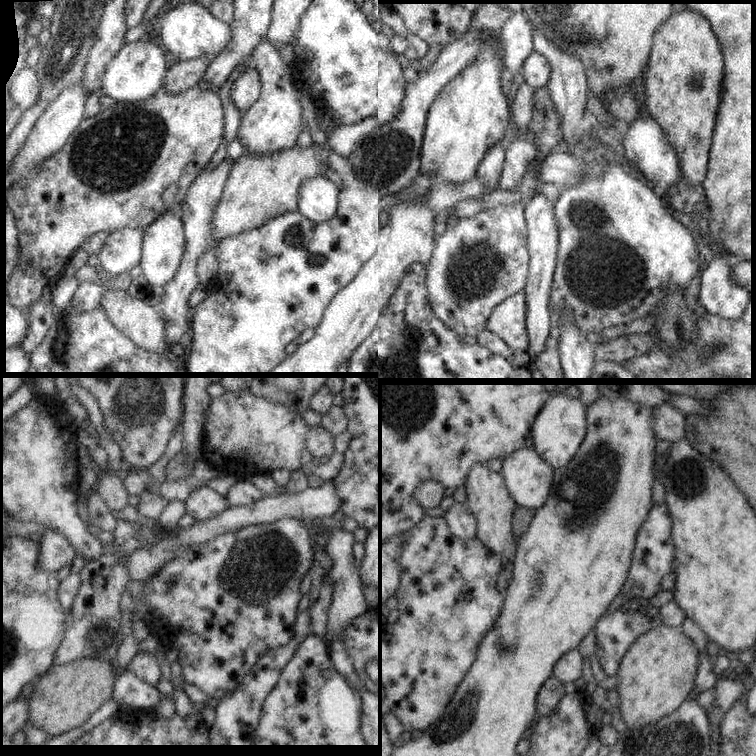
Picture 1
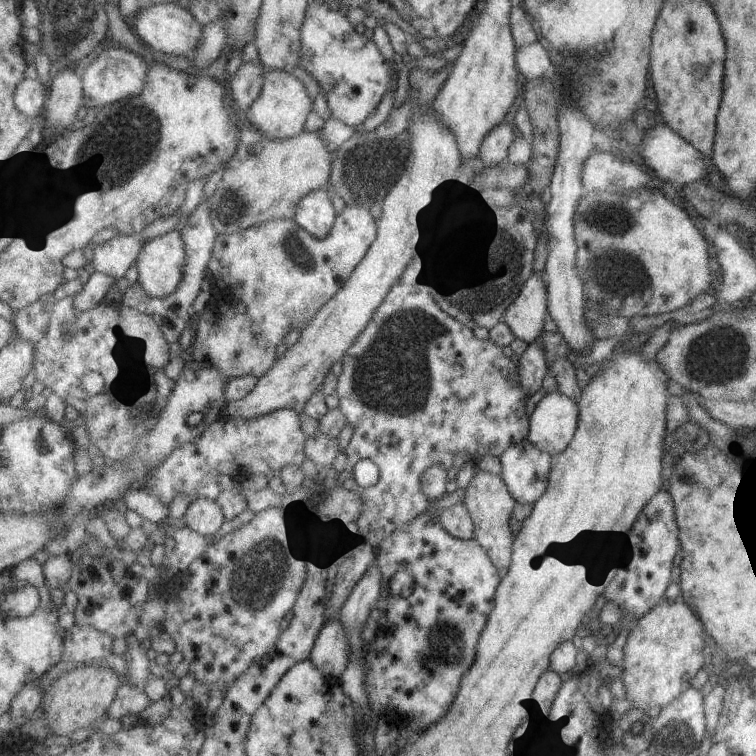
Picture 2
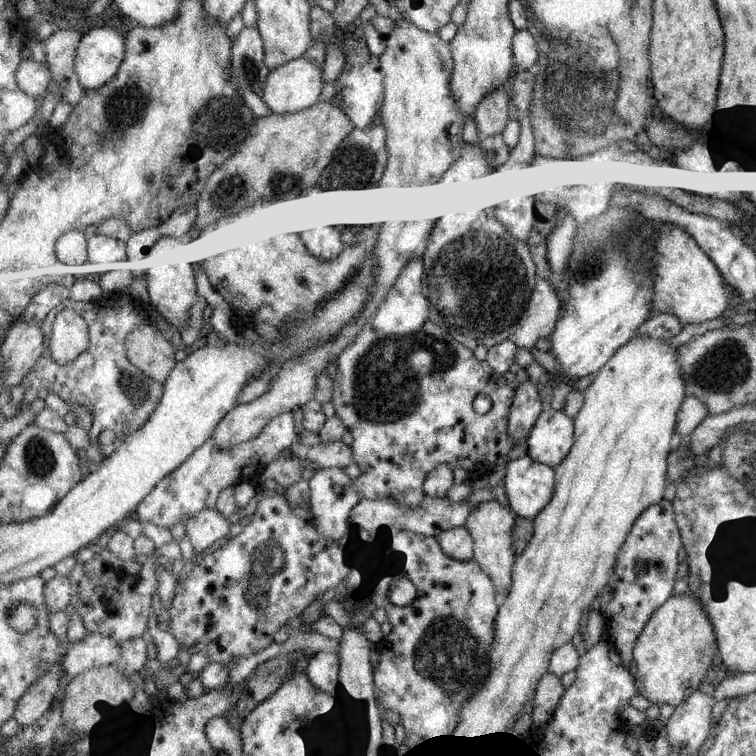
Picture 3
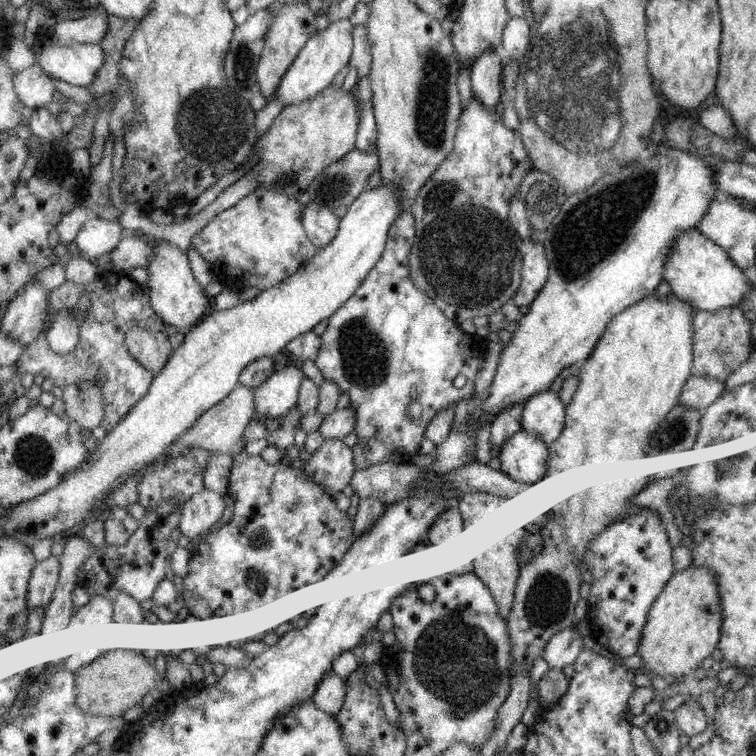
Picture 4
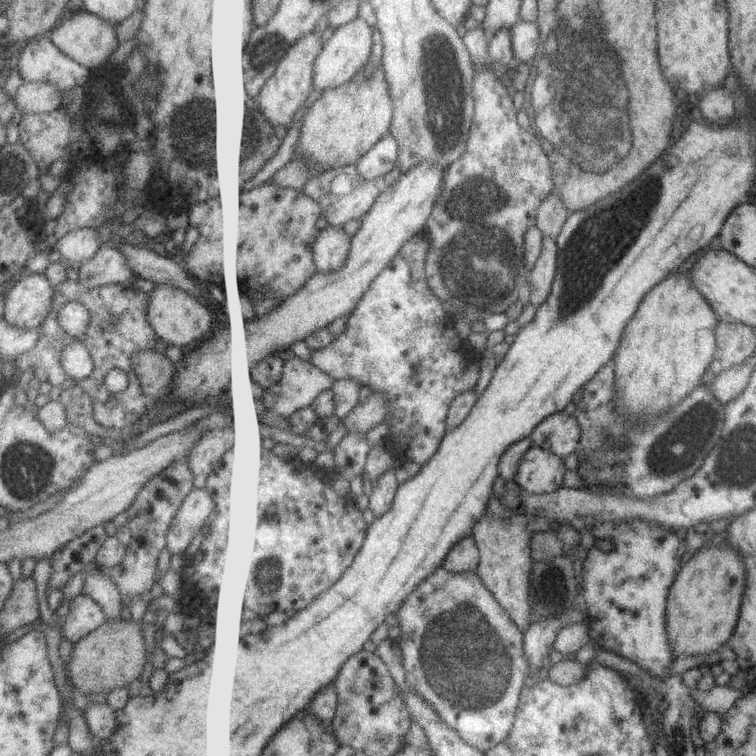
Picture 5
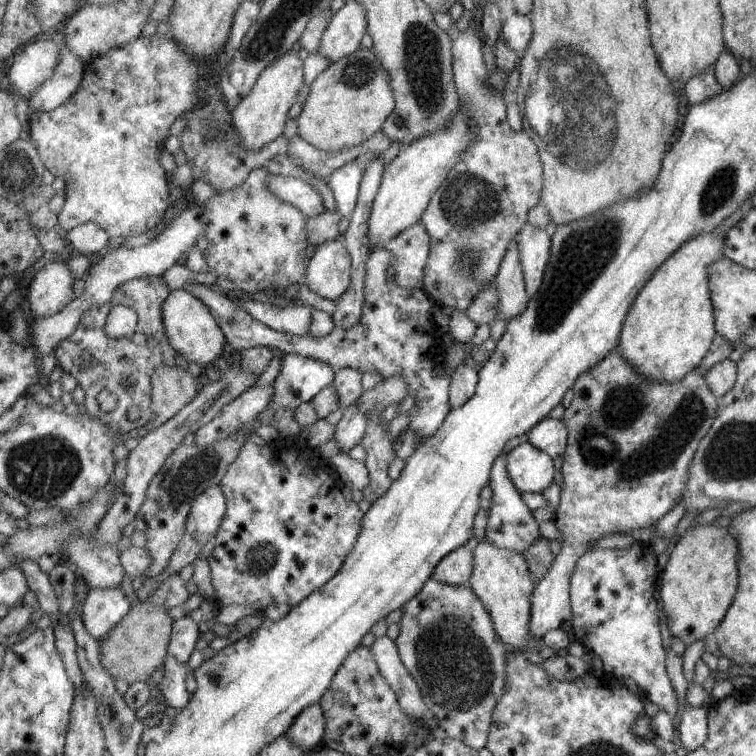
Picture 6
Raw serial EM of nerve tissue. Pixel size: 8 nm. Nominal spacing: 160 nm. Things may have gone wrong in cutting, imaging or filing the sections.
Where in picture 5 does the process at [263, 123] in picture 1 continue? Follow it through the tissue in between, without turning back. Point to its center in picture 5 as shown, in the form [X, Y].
[348, 51]

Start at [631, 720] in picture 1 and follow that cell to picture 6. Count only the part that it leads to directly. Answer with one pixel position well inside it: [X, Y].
[701, 579]

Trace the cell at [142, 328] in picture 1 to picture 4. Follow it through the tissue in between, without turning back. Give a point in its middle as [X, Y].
[153, 349]

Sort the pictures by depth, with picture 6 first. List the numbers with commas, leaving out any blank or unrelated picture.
6, 5, 4, 3, 2, 1

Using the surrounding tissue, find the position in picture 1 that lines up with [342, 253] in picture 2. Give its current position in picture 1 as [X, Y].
[348, 247]

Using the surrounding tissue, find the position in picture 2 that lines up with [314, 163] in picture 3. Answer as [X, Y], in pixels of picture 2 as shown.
[316, 176]

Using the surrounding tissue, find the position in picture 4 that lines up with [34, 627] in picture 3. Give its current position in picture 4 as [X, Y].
[29, 602]

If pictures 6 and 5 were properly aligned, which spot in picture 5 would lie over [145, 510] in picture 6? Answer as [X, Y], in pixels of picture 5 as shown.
[134, 510]

